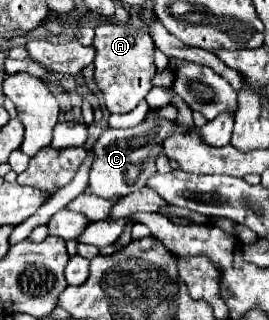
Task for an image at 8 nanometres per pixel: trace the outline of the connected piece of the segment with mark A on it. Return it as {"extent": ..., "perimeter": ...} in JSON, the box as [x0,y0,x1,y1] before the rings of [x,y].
{"extent":[95,22,157,114],"perimeter":[[[99,22],[95,26],[95,82],[103,94],[105,106],[111,114],[131,112],[153,88],[153,74],[157,72],[153,62],[153,38],[149,32],[135,28],[133,24]]]}

